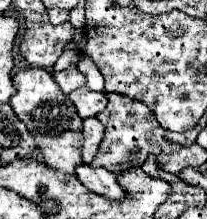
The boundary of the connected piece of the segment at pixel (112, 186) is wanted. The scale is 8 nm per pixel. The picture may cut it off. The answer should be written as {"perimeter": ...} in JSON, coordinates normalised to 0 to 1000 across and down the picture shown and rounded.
{"perimeter":[[[396,749],[367,767],[367,804],[444,877],[502,904],[599,913],[599,868],[570,831],[570,795],[541,795],[531,776],[502,776],[502,767],[444,767],[425,749]]]}

